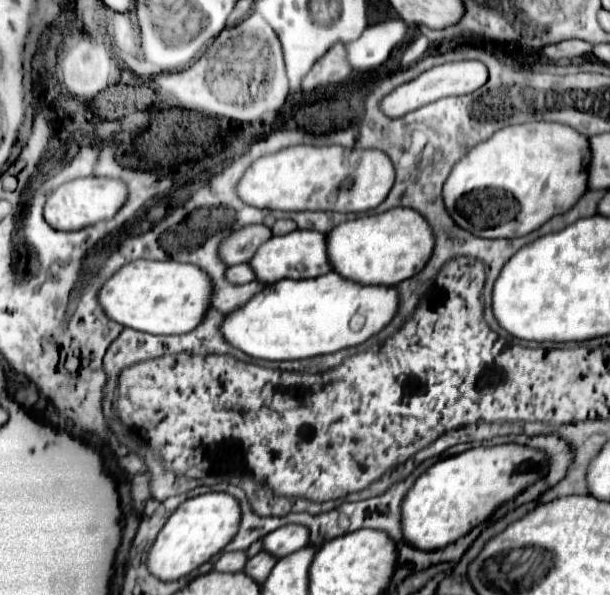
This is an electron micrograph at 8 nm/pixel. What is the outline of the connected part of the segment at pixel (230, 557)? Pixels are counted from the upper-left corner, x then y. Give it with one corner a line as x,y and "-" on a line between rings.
239,550
239,552
225,552
221,554
221,558
215,562
215,570
217,572
241,572
243,566
247,562
247,552

